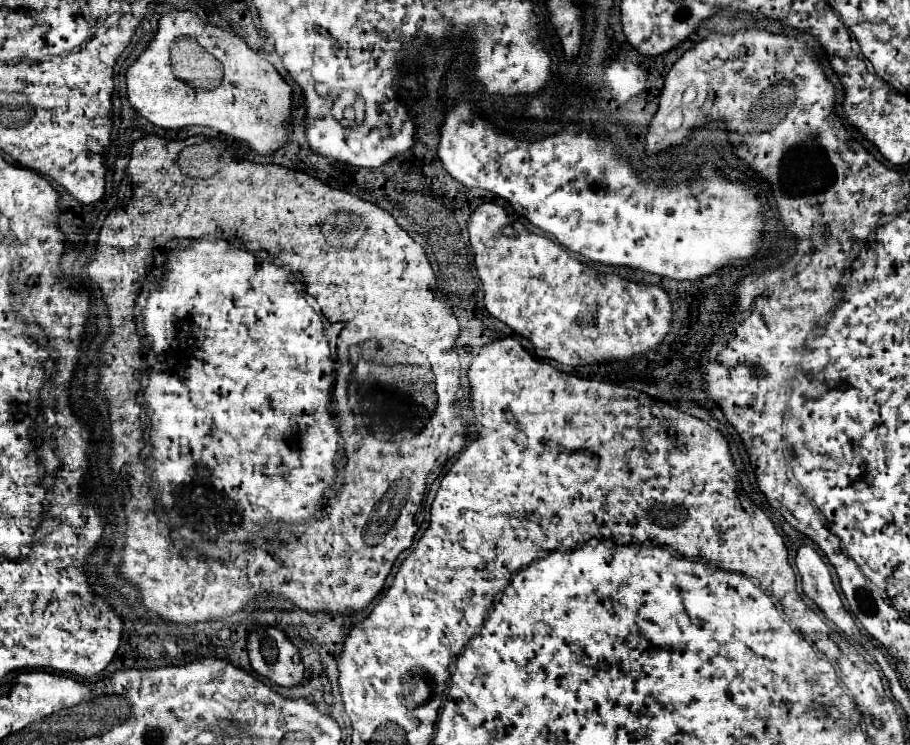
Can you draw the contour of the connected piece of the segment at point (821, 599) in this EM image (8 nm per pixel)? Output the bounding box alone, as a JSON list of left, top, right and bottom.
[795,545,859,637]

